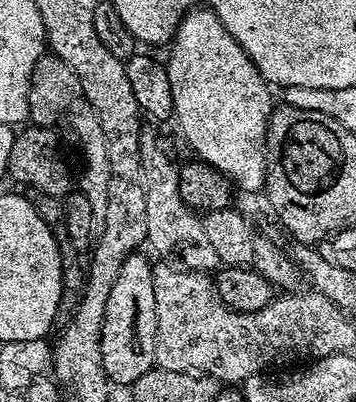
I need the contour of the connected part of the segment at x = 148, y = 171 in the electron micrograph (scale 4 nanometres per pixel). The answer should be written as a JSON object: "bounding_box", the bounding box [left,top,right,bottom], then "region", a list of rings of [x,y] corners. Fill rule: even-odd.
{"bounding_box":[141,127,220,274],"region":[[[150,127],[143,128],[141,135],[142,180],[146,186],[146,210],[148,211],[148,231],[145,244],[151,245],[162,256],[159,258],[173,259],[183,270],[205,274],[217,270],[220,262],[216,251],[212,251],[212,243],[208,243],[208,234],[204,232],[202,217],[195,210],[189,209],[180,199],[179,166],[173,165],[158,150],[158,145],[154,142],[154,133]]]}

